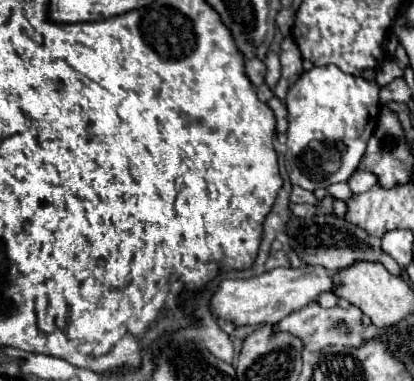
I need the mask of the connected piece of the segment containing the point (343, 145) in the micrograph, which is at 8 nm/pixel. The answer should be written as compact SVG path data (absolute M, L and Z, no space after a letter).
M334 65L314 67L290 87L286 171L292 185L316 191L332 183L348 183L366 153L366 143L378 123L380 101L376 81L342 73Z

